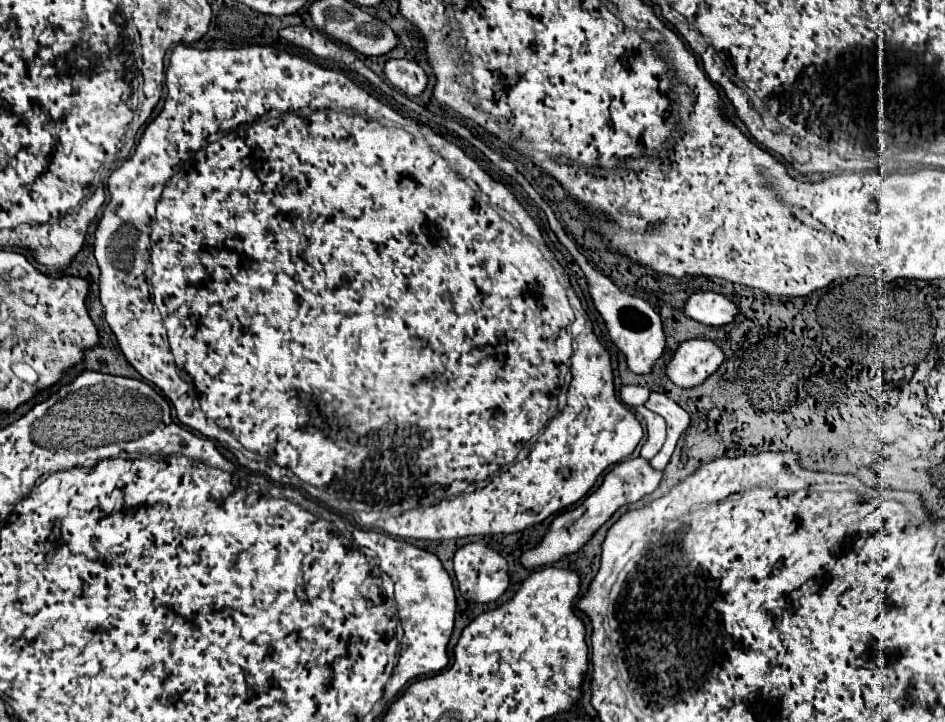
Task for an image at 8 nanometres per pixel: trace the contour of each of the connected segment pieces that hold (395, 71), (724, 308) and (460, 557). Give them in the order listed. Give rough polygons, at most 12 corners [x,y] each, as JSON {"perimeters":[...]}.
{"perimeters":[[[389,59],[387,81],[407,97],[427,85],[425,71],[409,59]],[[713,291],[693,293],[683,315],[703,325],[725,325],[737,307]],[[481,543],[455,553],[463,599],[491,603],[509,585],[507,561]]]}

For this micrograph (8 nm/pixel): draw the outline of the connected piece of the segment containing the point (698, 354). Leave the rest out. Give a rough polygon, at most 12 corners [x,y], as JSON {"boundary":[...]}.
{"boundary":[[689,339],[675,349],[665,375],[697,387],[723,363],[713,341]]}

